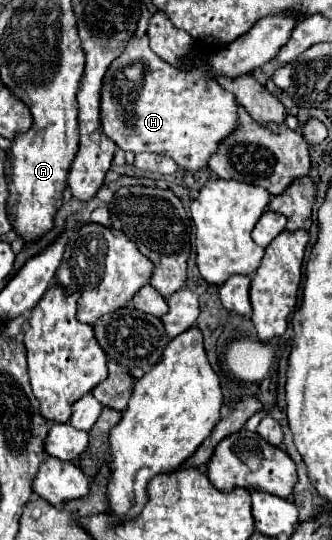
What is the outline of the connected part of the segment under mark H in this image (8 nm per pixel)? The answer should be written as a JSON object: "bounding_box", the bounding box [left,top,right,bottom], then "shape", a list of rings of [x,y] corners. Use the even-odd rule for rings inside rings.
{"bounding_box":[101,35,237,173],"shape":[[[133,35],[103,77],[101,129],[123,151],[159,153],[193,173],[207,165],[217,143],[233,127],[237,127],[237,101],[217,81],[209,79],[204,62],[189,73],[171,67],[151,51],[147,35]],[[129,67],[139,69],[137,79],[127,77]]]}

